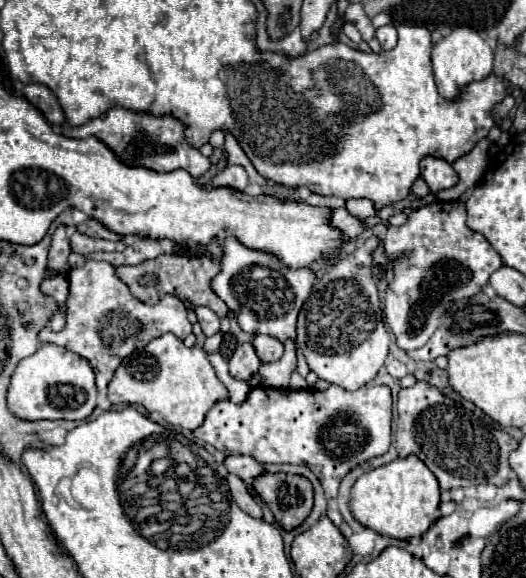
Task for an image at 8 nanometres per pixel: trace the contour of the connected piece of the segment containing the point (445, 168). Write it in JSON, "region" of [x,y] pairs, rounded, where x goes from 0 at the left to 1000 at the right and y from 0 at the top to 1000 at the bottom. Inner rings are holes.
{"region":[[[806,270],[798,280],[798,298],[810,318],[817,322],[821,336],[844,325],[856,325],[871,315],[871,301],[863,298],[863,291],[848,277],[829,273],[829,270]]]}

